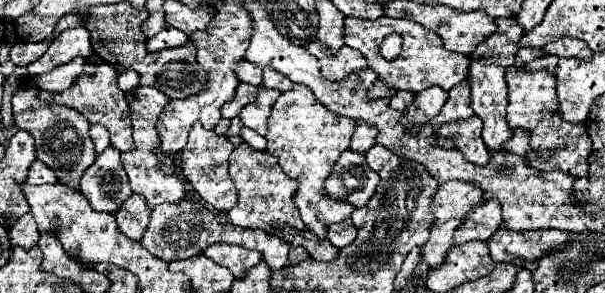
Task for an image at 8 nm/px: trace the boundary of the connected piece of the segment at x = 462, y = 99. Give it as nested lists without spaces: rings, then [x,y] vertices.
[[[465,77],[463,83],[455,85],[449,91],[449,99],[447,105],[443,107],[443,113],[439,113],[439,117],[435,117],[430,124],[433,125],[433,129],[439,129],[439,125],[451,119],[468,119],[474,114],[469,105],[471,105],[471,85],[469,85],[469,77]]]

